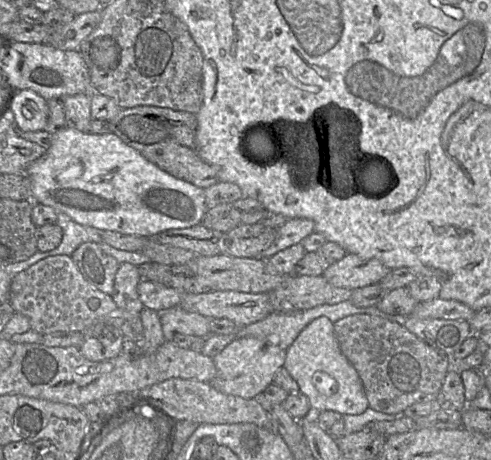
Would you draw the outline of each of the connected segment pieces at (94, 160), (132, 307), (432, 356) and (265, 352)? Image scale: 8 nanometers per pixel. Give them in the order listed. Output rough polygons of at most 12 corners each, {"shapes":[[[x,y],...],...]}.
{"shapes":[[[65,127],[31,200],[141,237],[197,226],[204,189],[118,136]],[[119,264],[113,301],[140,315],[145,308],[137,290],[142,280],[137,266]],[[333,325],[370,408],[436,401],[451,357],[403,325]],[[235,339],[214,358],[218,391],[255,399],[286,350]]]}

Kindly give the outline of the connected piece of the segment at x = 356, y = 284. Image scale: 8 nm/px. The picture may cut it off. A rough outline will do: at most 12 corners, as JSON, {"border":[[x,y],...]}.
{"border":[[346,254],[322,276],[354,290],[378,284],[390,270],[376,259]]}

